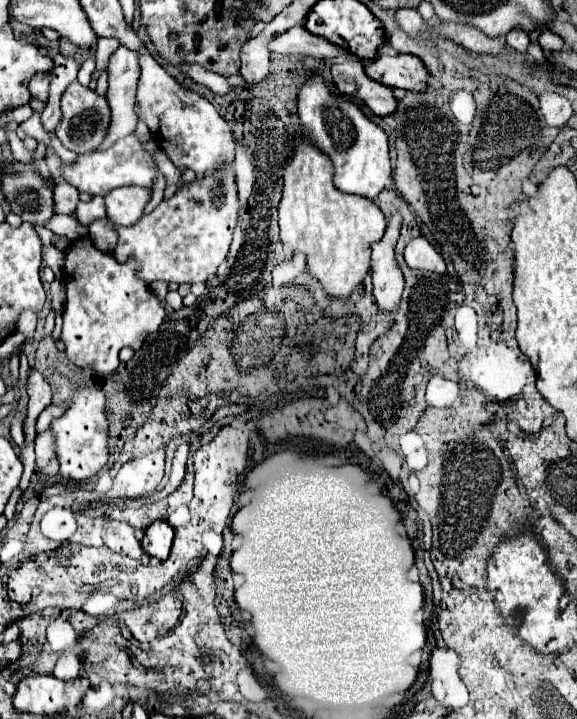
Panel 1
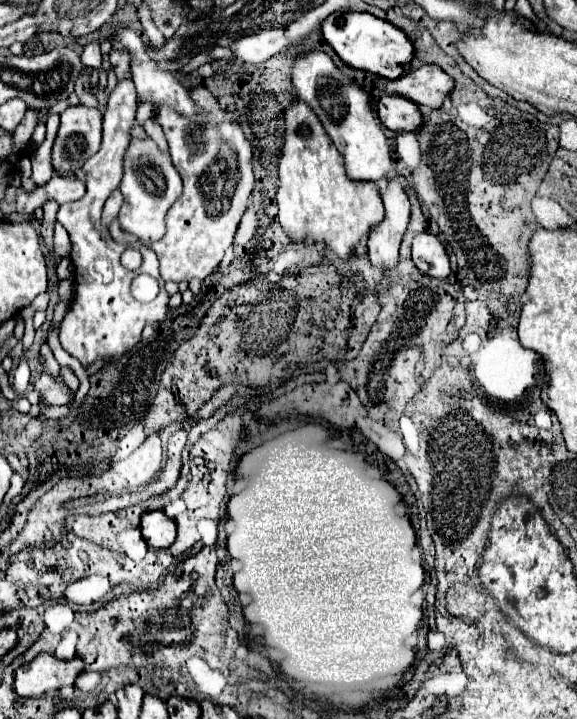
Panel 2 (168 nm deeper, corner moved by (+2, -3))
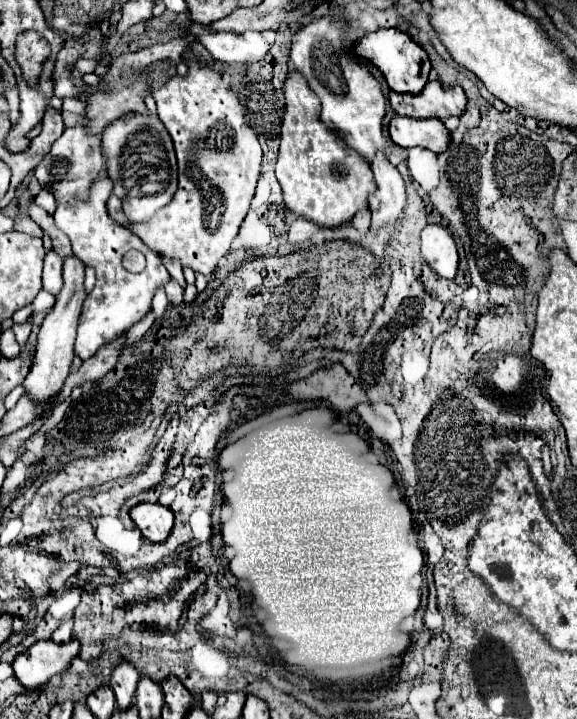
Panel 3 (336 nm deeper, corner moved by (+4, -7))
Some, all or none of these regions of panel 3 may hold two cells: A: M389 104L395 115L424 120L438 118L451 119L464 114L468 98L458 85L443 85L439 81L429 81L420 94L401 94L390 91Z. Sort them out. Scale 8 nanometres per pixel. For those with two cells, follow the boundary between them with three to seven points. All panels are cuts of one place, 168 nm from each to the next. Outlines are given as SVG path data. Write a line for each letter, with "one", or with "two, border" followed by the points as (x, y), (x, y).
A: one

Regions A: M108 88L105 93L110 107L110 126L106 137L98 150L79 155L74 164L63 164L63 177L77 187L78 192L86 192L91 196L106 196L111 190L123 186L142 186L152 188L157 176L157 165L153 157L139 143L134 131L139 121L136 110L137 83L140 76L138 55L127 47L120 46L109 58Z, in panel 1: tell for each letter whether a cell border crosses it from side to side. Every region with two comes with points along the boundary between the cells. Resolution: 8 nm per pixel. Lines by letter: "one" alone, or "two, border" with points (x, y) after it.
A: two, border (133, 134), (130, 133), (117, 140), (111, 146), (98, 150)

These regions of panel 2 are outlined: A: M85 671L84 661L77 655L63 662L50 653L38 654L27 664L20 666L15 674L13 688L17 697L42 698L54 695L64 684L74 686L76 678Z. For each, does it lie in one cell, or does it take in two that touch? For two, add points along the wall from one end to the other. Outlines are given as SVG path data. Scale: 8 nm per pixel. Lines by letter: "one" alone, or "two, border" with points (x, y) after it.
A: one

